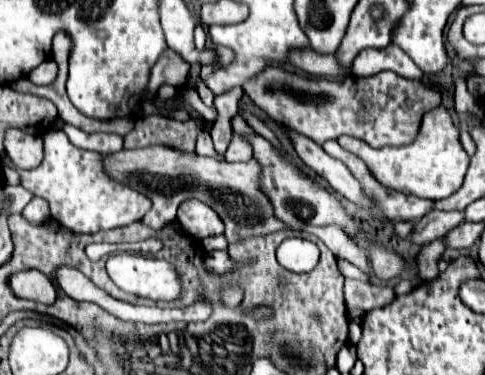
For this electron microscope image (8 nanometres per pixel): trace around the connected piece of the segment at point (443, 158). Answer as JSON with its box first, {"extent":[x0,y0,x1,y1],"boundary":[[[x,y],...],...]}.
{"extent":[339,106,469,200],"boundary":[[[435,106],[433,110],[425,112],[419,134],[415,142],[409,146],[371,148],[367,142],[351,138],[351,136],[341,136],[339,144],[355,152],[355,156],[359,156],[367,164],[369,172],[373,174],[375,180],[379,180],[379,184],[403,194],[415,194],[419,198],[443,200],[451,196],[455,190],[461,188],[463,176],[469,166],[469,156],[463,150],[461,140],[459,140],[459,128],[455,126],[445,106]]]}

